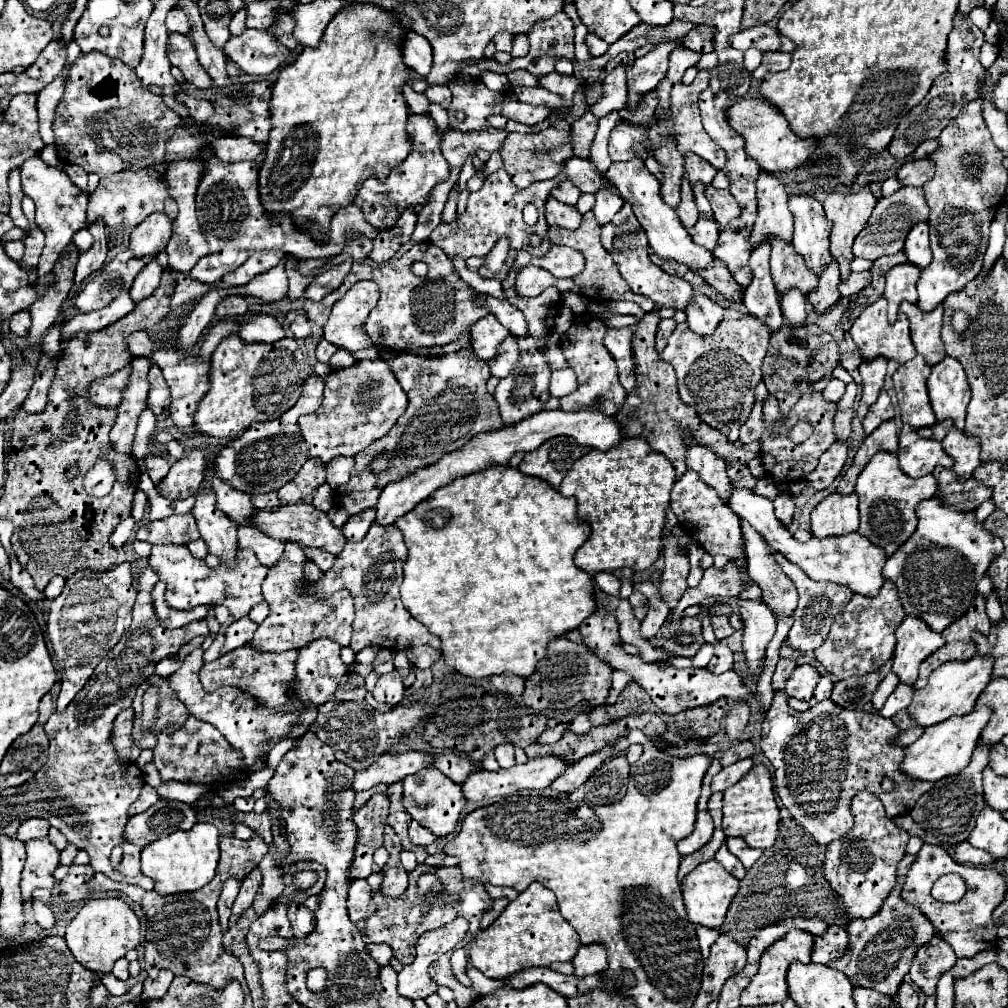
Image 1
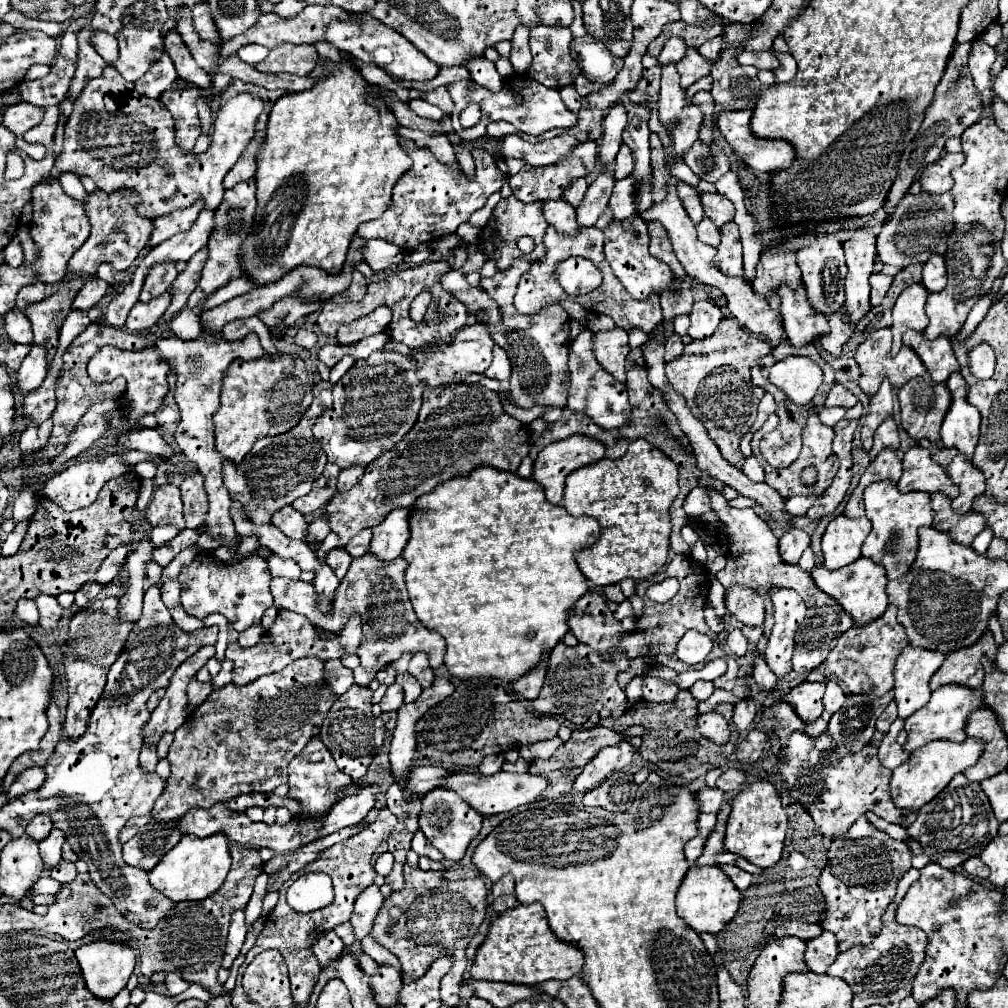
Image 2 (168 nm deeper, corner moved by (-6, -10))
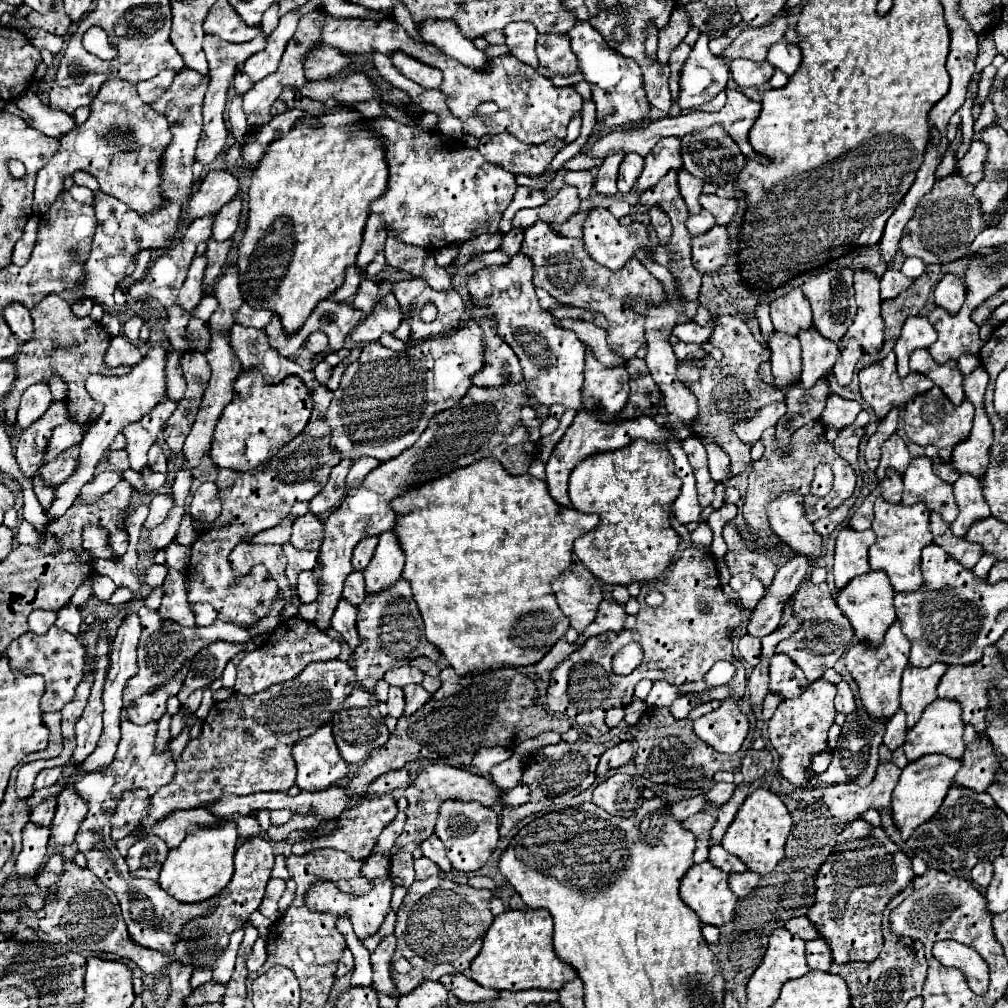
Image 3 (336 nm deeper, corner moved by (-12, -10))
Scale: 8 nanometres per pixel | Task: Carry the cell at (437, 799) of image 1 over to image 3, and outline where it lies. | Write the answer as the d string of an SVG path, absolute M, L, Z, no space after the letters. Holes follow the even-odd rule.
M446 800L440 806L440 816L436 822L436 836L444 842L448 860L458 872L474 872L482 868L490 854L496 850L498 834L498 814L492 808L484 808L480 802L458 802Z

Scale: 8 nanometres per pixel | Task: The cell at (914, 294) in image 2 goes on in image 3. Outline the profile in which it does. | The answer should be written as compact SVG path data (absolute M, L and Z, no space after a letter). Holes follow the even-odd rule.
M910 316L894 346L898 360L898 376L908 376L908 360L916 348L930 348L936 342L936 330L926 316Z

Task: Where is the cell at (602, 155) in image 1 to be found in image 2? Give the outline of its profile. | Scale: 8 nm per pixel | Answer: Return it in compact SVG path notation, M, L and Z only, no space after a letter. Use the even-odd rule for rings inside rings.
M602 168L600 174L594 178L594 182L588 186L588 192L582 204L576 208L580 226L592 226L598 220L598 216L608 208L608 198L610 198L614 184L616 184L616 178L612 170Z

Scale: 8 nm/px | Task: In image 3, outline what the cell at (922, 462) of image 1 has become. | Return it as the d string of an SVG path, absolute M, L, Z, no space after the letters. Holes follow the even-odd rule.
M922 456L914 458L908 464L908 470L904 472L904 492L902 492L902 504L912 506L916 502L924 502L930 512L938 512L944 522L952 524L958 516L958 504L954 500L952 486L940 480L934 470L932 462Z

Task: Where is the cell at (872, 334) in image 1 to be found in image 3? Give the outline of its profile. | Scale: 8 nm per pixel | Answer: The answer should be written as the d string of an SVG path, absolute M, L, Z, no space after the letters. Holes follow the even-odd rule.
M890 352L880 364L866 366L858 376L860 394L880 420L890 412L890 408L904 406L912 396L924 394L934 386L932 380L914 372L900 378L896 372L894 352Z

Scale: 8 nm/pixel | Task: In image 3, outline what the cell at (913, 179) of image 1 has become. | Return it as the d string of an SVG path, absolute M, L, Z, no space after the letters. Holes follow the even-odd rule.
M974 140L968 154L958 160L958 174L964 176L970 184L978 184L984 178L984 160L988 154L988 144Z

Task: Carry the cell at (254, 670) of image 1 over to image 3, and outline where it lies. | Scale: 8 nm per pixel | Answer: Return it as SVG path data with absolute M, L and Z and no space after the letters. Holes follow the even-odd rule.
M330 660L330 662L314 662L310 664L296 680L282 682L276 686L266 688L264 692L242 696L232 694L224 702L216 702L208 718L202 724L202 734L196 740L190 740L180 754L176 762L176 776L152 796L148 818L142 822L142 826L154 826L156 820L162 820L164 816L176 812L176 810L188 810L188 808L204 808L210 806L218 796L222 794L254 794L254 792L286 792L290 786L294 786L296 778L296 766L292 762L292 746L316 732L322 724L326 724L338 704L344 702L344 696L352 692L352 688L358 684L354 666L350 662L342 660Z

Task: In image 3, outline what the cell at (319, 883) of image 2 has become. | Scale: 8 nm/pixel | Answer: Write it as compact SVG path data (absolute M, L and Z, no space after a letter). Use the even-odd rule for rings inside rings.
M388 876L386 878L376 878L376 880L372 880L372 884L374 884L374 888L368 894L364 894L364 896L346 896L344 892L340 892L336 886L332 886L328 882L326 884L318 884L318 886L312 888L310 898L306 900L306 904L312 910L316 910L316 904L328 904L328 912L330 914L334 914L334 916L348 916L352 920L354 932L356 932L358 938L368 938L368 936L374 936L378 932L380 924L388 916L392 888L394 888L394 884L392 884L392 880Z

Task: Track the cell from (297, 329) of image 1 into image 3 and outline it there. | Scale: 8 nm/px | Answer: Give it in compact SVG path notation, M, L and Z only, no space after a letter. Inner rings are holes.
M312 332L312 334L306 338L304 346L306 346L312 354L320 354L322 350L326 350L326 346L328 346L328 338L326 338L324 332Z

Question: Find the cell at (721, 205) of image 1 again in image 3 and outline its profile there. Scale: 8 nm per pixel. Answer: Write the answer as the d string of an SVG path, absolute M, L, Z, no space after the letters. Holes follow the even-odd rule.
M702 194L700 196L700 206L706 208L708 212L714 214L716 218L716 224L728 224L732 220L732 216L736 214L736 200L732 198L718 198L716 194L708 196L708 194Z

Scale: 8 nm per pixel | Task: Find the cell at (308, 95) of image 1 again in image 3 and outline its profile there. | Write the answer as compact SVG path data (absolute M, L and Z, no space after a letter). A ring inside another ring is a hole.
M336 106L316 118L322 126L312 126L312 120L302 118L288 134L280 134L256 166L248 192L248 222L238 244L238 278L244 302L280 316L286 334L296 334L318 302L330 298L344 284L346 266L356 262L362 244L370 202L382 196L388 184L384 144L364 128L358 112Z

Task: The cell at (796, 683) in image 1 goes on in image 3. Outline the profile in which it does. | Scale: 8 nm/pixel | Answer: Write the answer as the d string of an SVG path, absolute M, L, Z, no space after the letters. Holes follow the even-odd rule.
M820 678L812 682L802 696L794 700L784 700L778 706L774 718L768 722L770 746L780 756L780 776L786 778L796 788L806 788L810 784L812 756L828 748L828 730L836 718L834 696L836 696L836 686Z

